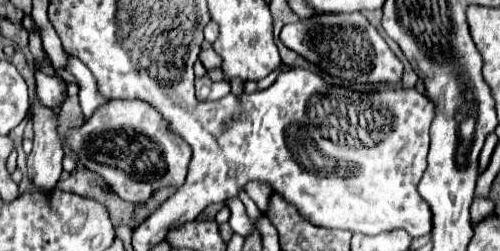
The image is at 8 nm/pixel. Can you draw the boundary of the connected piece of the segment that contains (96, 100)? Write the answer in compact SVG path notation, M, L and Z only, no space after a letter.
M68 56L68 72L72 76L76 76L76 80L78 80L82 118L88 120L98 108L102 108L102 104L108 104L110 98L108 96L102 96L98 92L98 84L94 84L94 76L90 76L90 70L78 58Z

